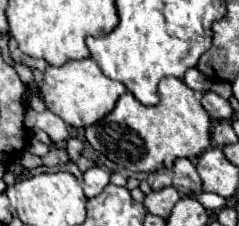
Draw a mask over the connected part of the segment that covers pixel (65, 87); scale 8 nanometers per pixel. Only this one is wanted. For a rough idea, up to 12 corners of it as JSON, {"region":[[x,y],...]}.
{"region":[[94,59],[44,71],[46,107],[70,127],[94,125],[126,91]]}

